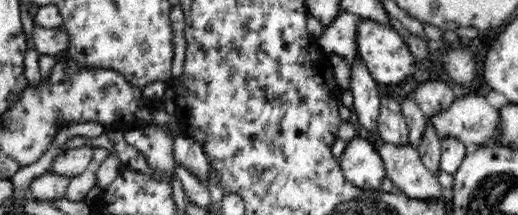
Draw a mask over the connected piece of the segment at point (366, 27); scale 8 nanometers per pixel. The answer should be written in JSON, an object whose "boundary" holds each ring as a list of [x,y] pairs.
{"boundary":[[[360,17],[355,25],[354,39],[358,58],[365,63],[369,75],[378,84],[397,84],[405,80],[411,73],[417,72],[418,66],[413,61],[407,43],[395,28]]]}

